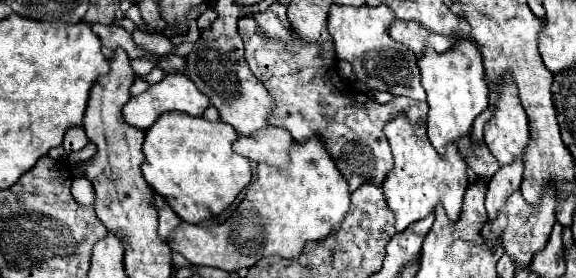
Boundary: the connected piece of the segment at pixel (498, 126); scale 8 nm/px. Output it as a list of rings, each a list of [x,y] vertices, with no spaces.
[[[505,75],[505,81],[493,83],[499,89],[499,105],[495,117],[487,123],[485,143],[499,165],[511,165],[515,159],[525,159],[525,149],[531,141],[527,115],[515,93],[515,81]]]

